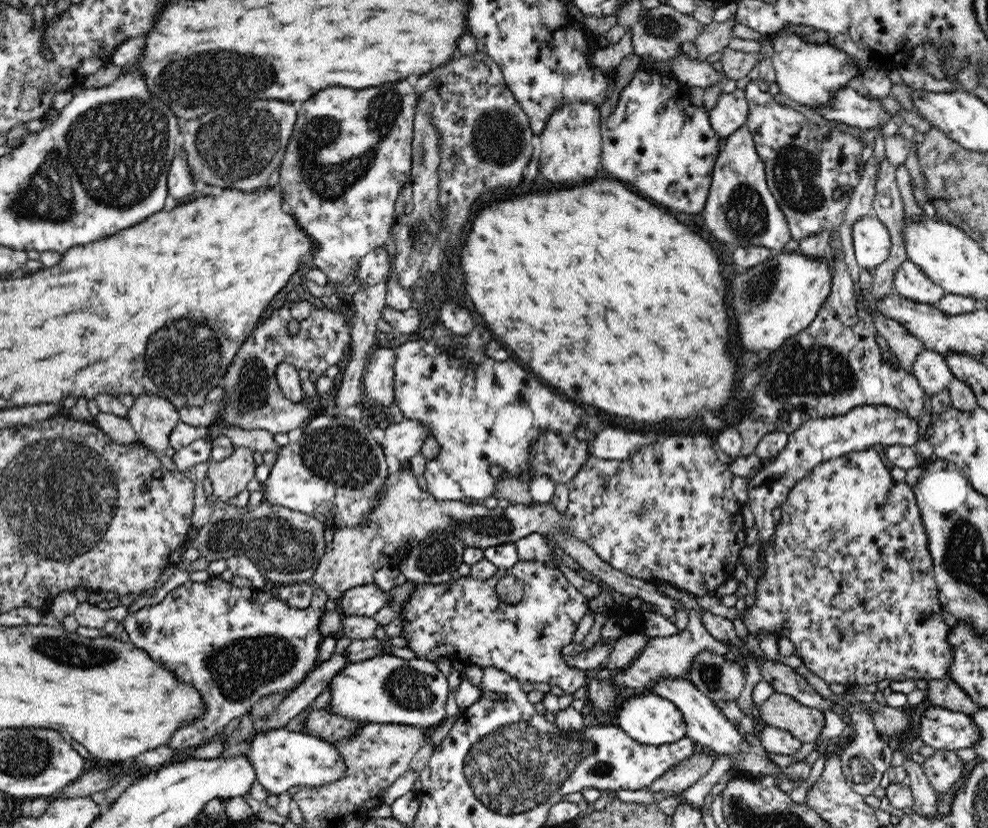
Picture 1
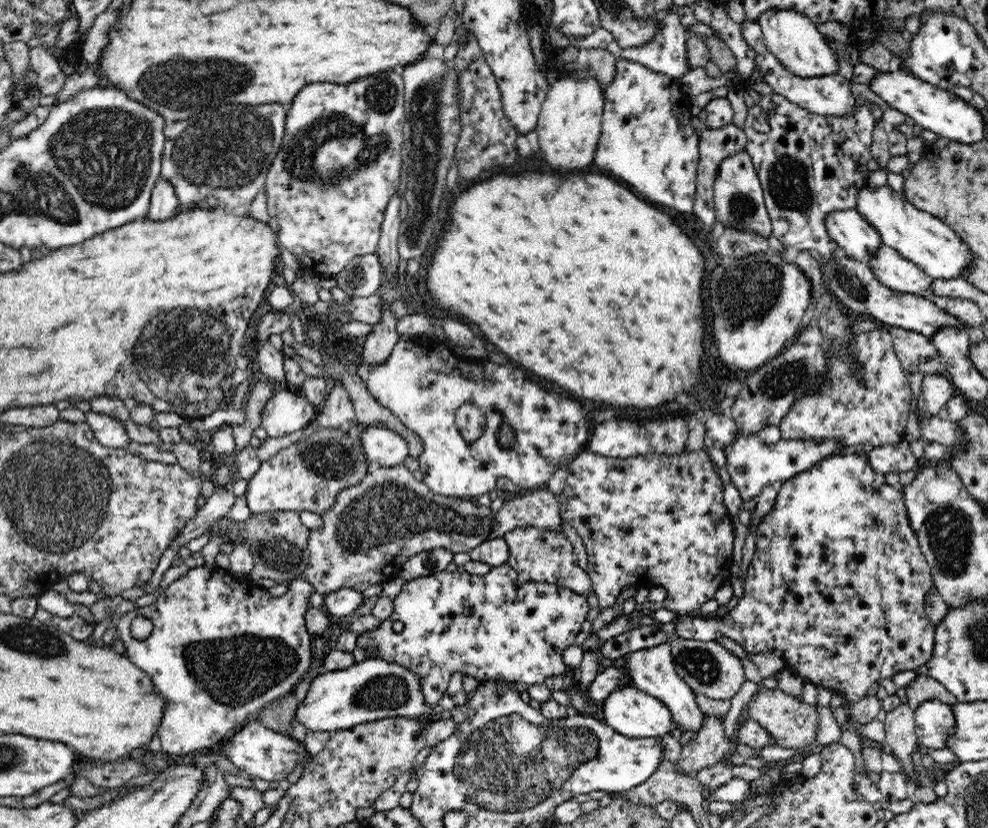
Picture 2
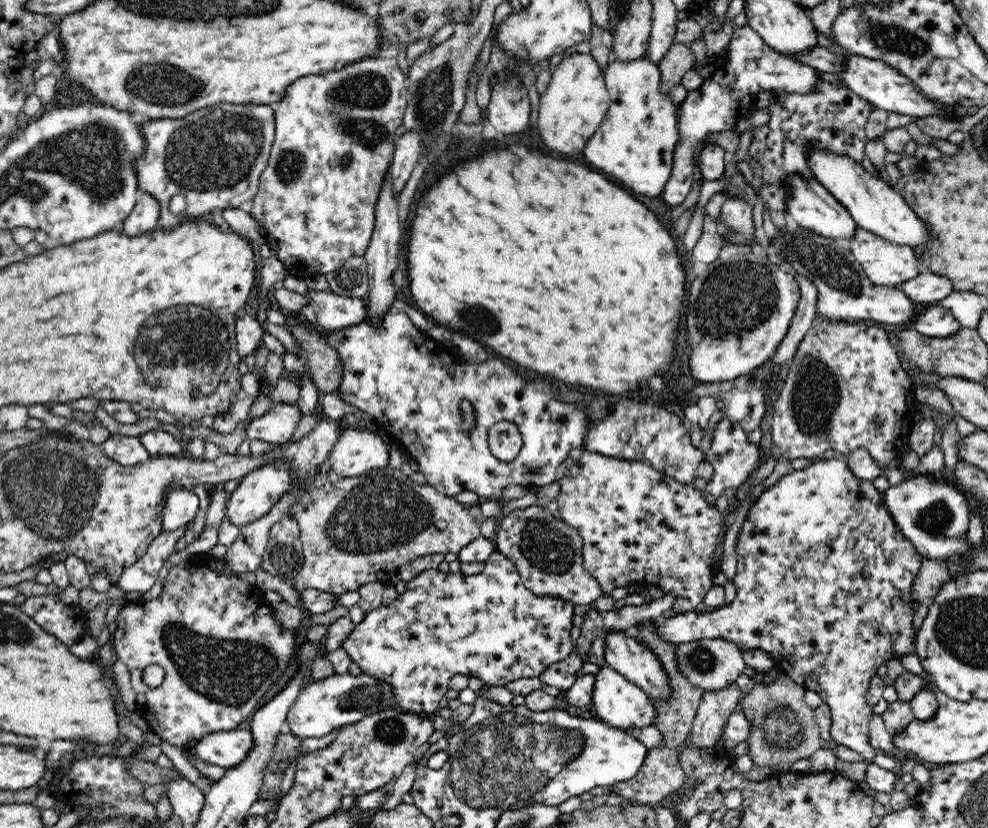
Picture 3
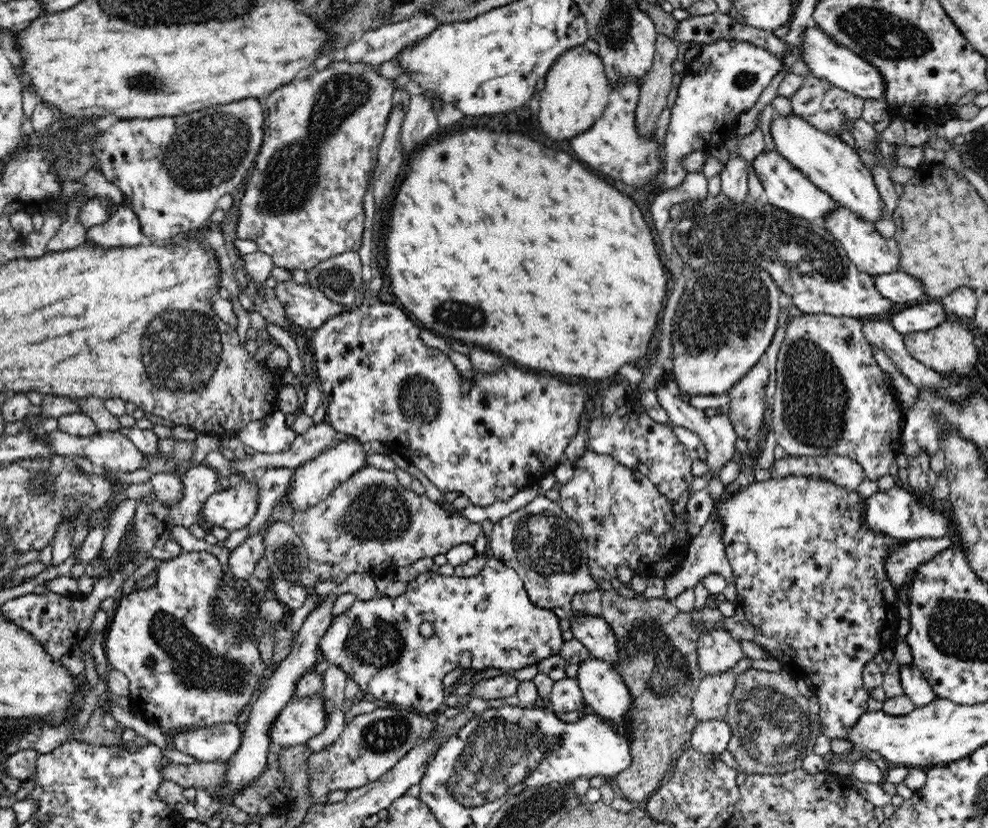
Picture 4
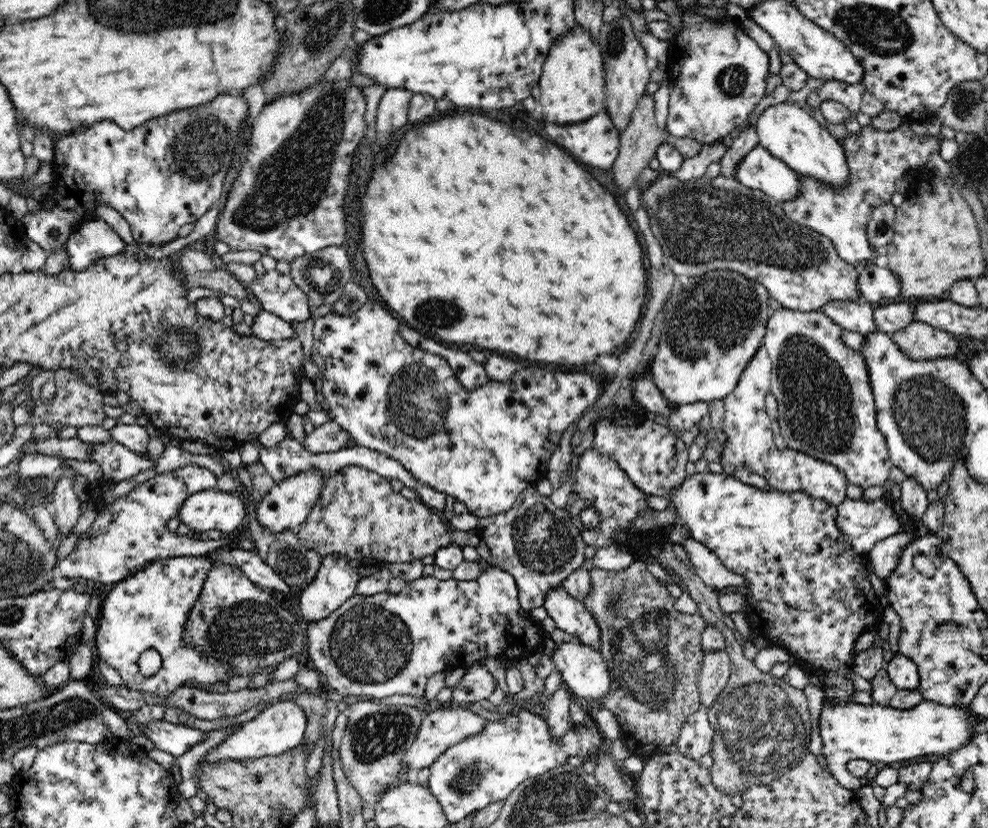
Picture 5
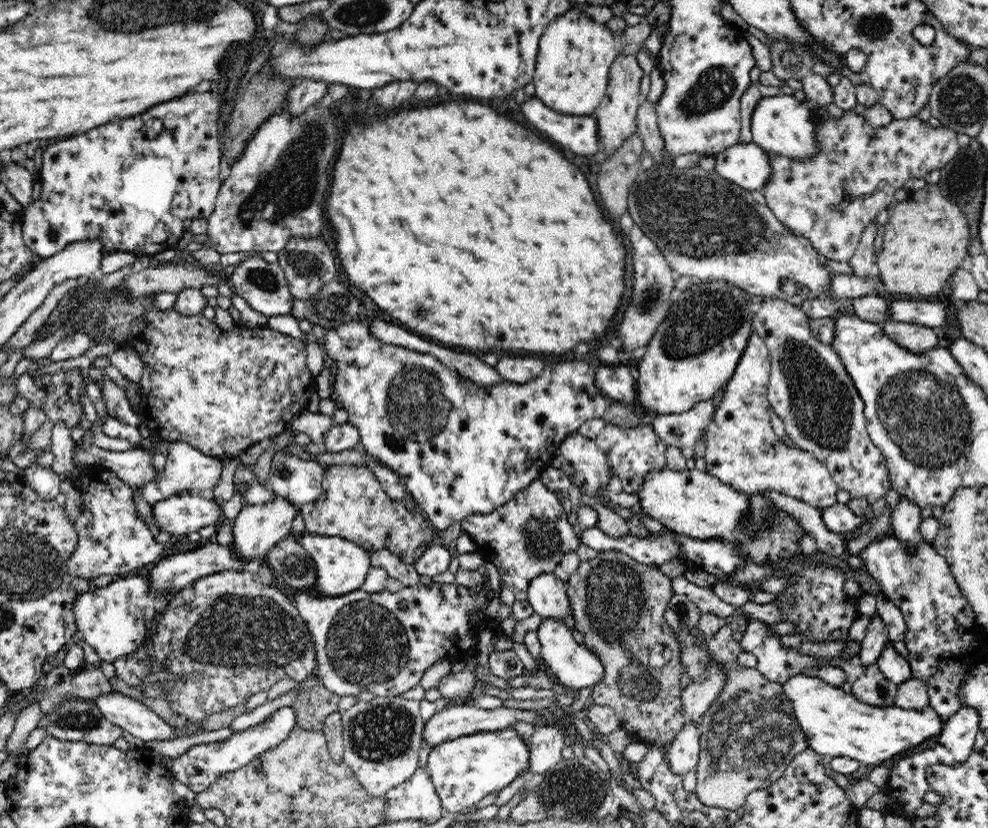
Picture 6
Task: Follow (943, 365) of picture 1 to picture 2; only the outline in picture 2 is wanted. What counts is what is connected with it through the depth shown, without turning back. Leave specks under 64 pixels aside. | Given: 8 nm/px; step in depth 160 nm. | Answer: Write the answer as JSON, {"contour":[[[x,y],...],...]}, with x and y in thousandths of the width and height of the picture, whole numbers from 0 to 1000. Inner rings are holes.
{"contour":[[[939,453],[935,455],[932,476],[927,481],[927,501],[929,512],[947,504],[968,476],[966,464],[955,453]]]}

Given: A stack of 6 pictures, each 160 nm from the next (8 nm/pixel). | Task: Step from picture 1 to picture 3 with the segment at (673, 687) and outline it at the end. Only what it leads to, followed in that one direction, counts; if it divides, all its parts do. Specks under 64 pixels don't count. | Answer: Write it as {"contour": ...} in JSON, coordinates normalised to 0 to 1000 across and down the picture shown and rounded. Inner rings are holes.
{"contour":[[[611,761],[609,769],[611,769],[611,800],[615,801],[616,806],[631,814],[638,824],[645,826],[659,843],[676,843],[678,827],[666,793],[658,784],[648,779],[639,762]]]}

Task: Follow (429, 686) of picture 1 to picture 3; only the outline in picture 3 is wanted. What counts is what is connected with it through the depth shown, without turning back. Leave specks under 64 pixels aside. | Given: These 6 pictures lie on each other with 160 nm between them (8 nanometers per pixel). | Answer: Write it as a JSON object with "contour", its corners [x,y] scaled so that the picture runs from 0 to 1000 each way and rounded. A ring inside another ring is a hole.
{"contour":[[[354,813],[338,814],[308,830],[291,859],[288,880],[304,893],[325,891],[334,886],[338,879],[362,872],[372,862],[400,854],[402,853],[397,843],[395,826],[381,822],[379,818],[368,813],[360,818]]]}

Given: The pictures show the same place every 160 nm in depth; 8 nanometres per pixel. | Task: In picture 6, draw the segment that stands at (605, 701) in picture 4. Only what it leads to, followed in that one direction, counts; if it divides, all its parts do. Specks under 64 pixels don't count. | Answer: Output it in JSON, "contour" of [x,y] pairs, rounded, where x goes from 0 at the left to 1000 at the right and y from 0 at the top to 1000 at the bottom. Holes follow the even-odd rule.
{"contour":[[[550,748],[543,761],[547,775],[547,797],[560,820],[571,830],[584,833],[593,831],[593,829],[601,829],[611,814],[611,806],[601,789],[597,789],[595,784],[581,774],[579,763],[580,760],[573,755],[572,749]]]}

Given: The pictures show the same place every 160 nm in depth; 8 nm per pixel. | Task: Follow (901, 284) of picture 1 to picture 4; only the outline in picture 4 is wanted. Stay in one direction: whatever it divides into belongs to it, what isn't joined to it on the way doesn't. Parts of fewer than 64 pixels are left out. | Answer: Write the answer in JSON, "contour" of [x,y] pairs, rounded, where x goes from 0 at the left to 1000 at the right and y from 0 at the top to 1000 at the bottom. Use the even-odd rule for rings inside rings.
{"contour":[[[846,246],[844,254],[834,258],[834,266],[830,271],[836,274],[844,287],[856,301],[857,312],[870,326],[881,333],[889,331],[903,330],[912,325],[910,319],[911,307],[909,293],[903,287],[895,287],[885,274],[884,267],[870,263],[863,254],[857,249]]]}

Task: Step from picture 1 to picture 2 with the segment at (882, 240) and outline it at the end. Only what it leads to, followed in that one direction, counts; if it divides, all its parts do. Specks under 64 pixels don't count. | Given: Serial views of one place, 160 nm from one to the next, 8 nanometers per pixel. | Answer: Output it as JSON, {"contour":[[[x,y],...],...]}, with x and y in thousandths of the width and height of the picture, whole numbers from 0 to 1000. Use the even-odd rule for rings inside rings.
{"contour":[[[866,252],[842,254],[834,261],[834,274],[859,312],[879,316],[894,295],[887,277]]]}

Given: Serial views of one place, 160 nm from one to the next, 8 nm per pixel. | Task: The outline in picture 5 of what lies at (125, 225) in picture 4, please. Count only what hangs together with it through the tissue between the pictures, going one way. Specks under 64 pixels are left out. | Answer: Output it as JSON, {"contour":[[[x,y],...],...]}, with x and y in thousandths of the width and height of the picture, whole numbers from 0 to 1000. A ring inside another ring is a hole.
{"contour":[[[104,264],[84,268],[67,290],[65,326],[85,329],[101,313],[127,303],[128,295]]]}

